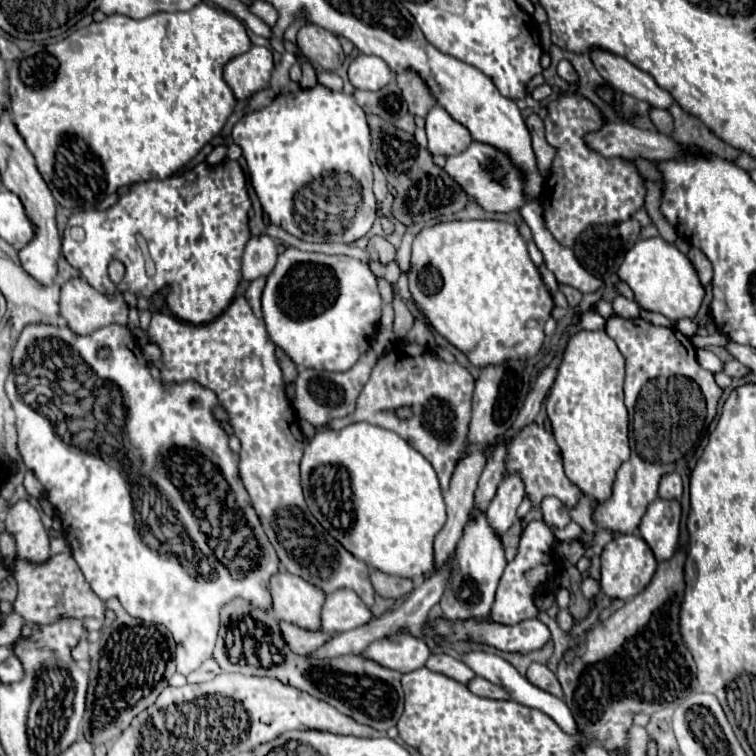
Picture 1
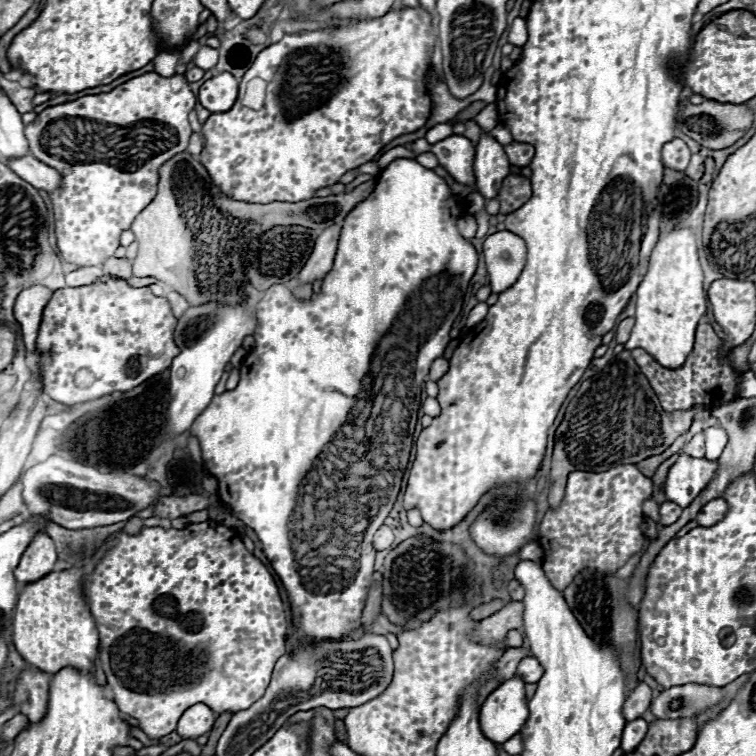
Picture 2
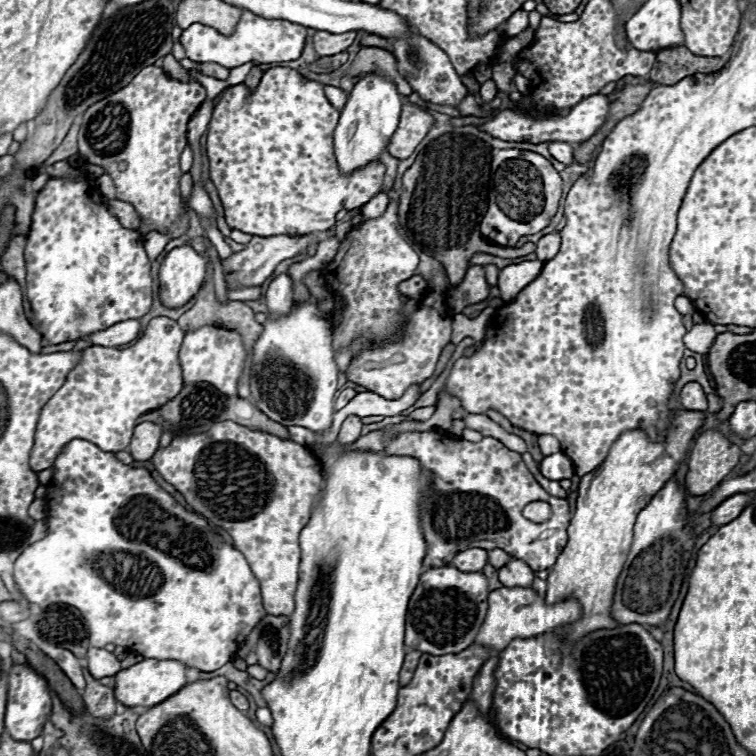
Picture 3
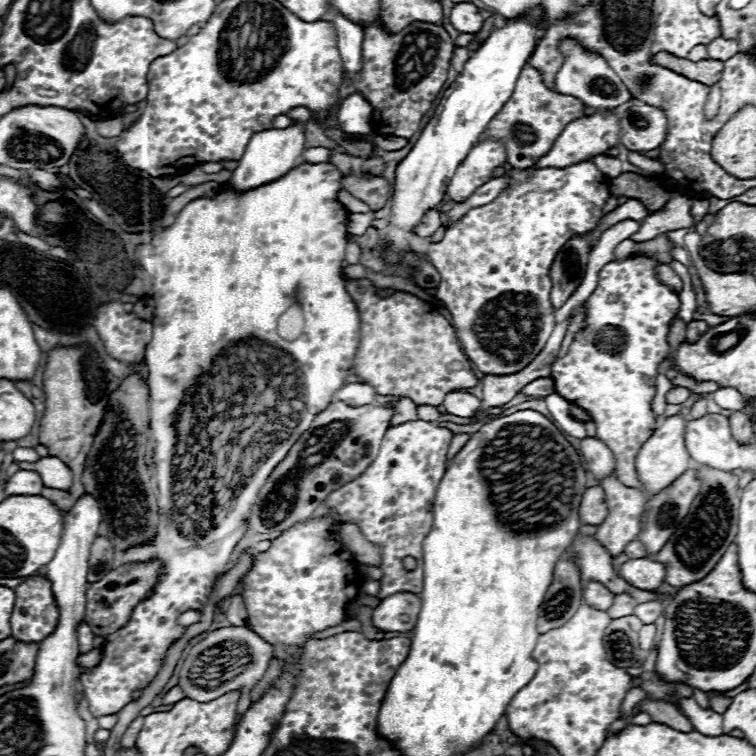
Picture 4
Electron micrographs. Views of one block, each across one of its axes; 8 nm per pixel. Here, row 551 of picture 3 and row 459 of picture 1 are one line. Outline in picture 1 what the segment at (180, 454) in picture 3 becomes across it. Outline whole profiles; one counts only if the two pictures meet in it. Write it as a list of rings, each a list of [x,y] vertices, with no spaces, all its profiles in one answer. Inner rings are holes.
[[[236,296],[218,318],[214,318],[212,322],[206,322],[206,324],[190,324],[190,322],[178,320],[176,316],[172,316],[168,312],[156,312],[152,316],[148,336],[150,336],[150,342],[162,350],[162,364],[164,366],[160,368],[160,380],[164,384],[182,384],[188,380],[198,382],[200,386],[212,390],[218,396],[220,406],[228,412],[228,422],[242,444],[240,454],[238,454],[240,456],[240,462],[238,462],[240,478],[244,482],[244,488],[250,494],[252,506],[262,522],[262,528],[264,528],[270,544],[278,552],[280,564],[290,574],[308,580],[310,584],[318,586],[326,594],[336,592],[338,588],[350,588],[364,600],[366,606],[372,606],[374,604],[374,588],[370,584],[370,568],[364,562],[356,560],[348,550],[344,550],[342,544],[338,544],[316,522],[316,518],[312,516],[312,512],[306,506],[302,486],[300,486],[300,468],[298,468],[304,446],[306,446],[306,438],[300,432],[296,412],[292,410],[292,406],[286,398],[282,370],[280,370],[280,366],[276,362],[276,354],[274,354],[276,346],[268,338],[268,332],[264,328],[264,320],[260,320],[252,314],[246,298]],[[246,358],[260,358],[260,366],[262,366],[260,378],[254,378],[254,380],[244,378],[242,362]]]

